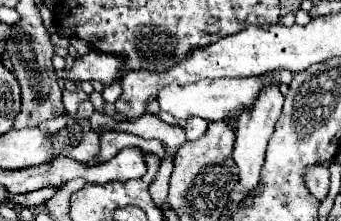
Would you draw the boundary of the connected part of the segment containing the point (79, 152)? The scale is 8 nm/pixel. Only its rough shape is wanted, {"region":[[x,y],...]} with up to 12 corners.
{"region":[[78,119],[88,131],[78,147],[68,149],[66,157],[80,163],[98,159],[100,135],[90,121]]}

